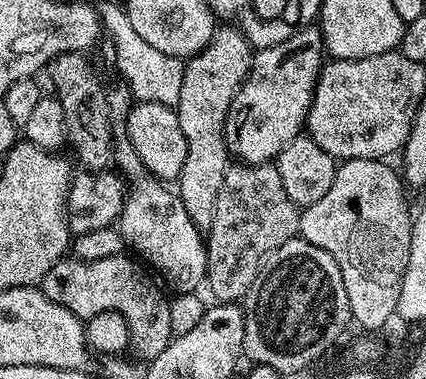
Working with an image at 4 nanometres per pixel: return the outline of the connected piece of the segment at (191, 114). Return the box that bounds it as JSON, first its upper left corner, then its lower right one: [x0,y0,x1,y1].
[176,24,252,232]

